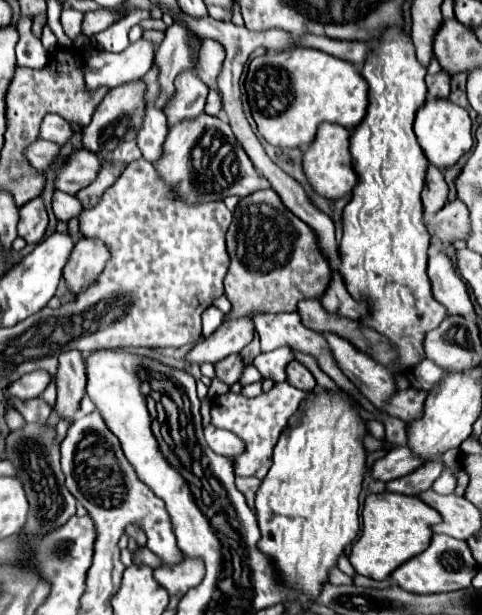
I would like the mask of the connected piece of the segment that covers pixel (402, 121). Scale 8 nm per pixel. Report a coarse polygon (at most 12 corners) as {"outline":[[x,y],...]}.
{"outline":[[394,28],[362,70],[358,182],[340,274],[398,364],[446,310],[432,298],[412,124],[426,70]]}

